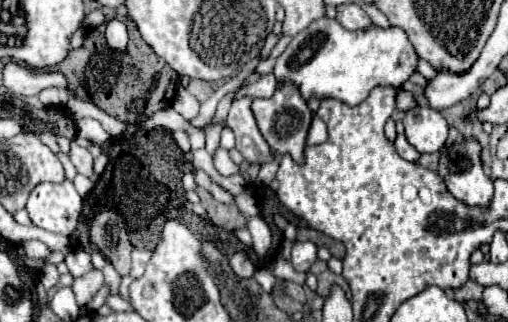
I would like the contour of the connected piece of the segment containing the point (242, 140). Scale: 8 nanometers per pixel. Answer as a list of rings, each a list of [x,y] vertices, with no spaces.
[[[239,97],[231,103],[227,125],[237,137],[237,149],[243,153],[247,163],[269,163],[273,161],[271,149],[251,113],[251,97]]]

